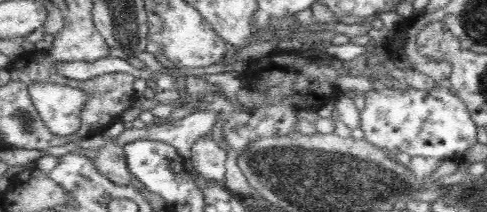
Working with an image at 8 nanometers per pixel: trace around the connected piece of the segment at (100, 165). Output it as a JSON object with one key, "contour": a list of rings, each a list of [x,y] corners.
{"contour":[[[115,142],[106,144],[97,151],[97,156],[93,159],[98,172],[118,186],[128,186],[132,180],[132,173],[123,154],[123,146],[124,144]]]}

